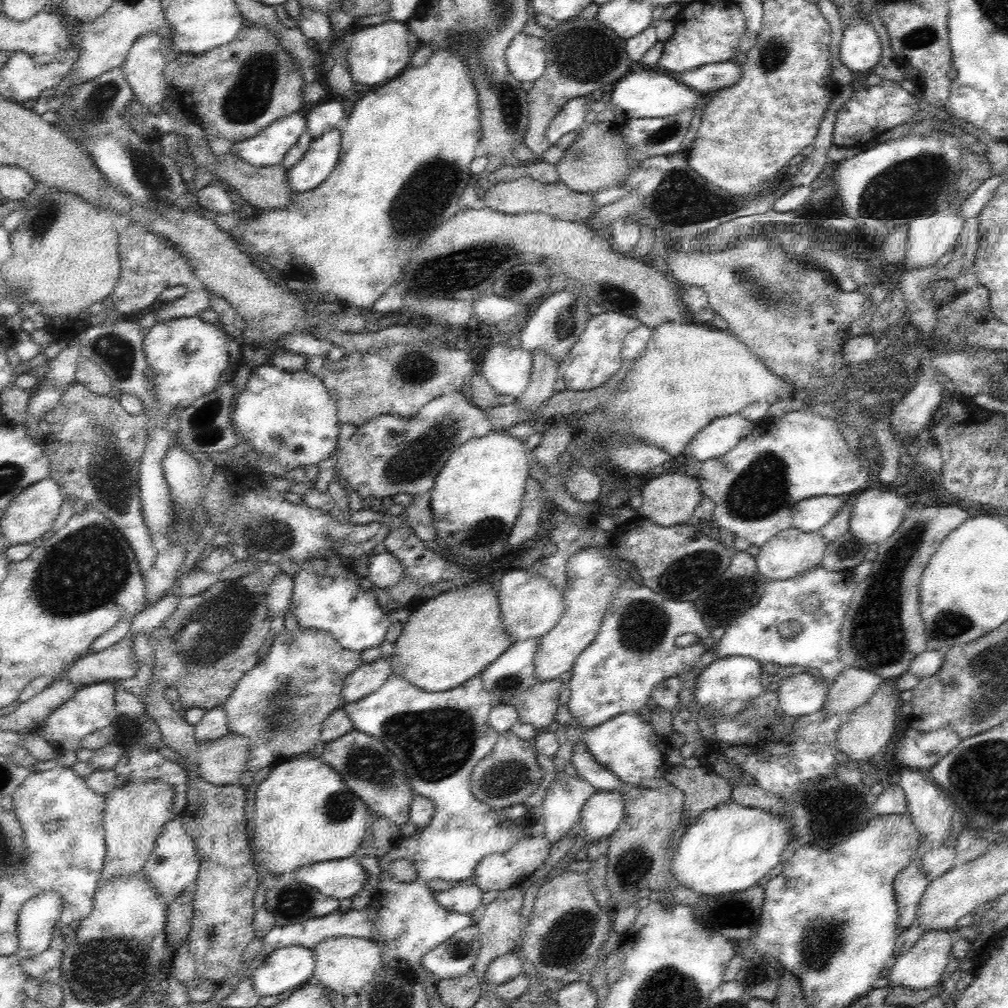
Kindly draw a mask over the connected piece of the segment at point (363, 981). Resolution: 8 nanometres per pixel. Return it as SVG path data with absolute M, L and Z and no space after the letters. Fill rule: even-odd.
M330 936L314 946L312 950L315 960L312 981L318 986L330 988L344 997L358 994L359 990L366 987L383 962L378 943L366 940L366 938Z

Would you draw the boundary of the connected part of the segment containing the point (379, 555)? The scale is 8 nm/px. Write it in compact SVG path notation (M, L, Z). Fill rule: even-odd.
M378 549L370 559L365 583L372 589L390 589L404 578L404 565L394 554Z

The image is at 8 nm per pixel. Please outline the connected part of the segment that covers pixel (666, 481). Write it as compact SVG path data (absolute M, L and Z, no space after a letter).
M682 472L674 474L662 474L652 478L642 488L642 505L638 513L646 519L650 519L658 526L674 526L686 522L703 500L703 493L699 482Z

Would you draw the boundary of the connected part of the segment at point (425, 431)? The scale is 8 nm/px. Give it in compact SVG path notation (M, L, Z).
M466 389L453 391L427 402L418 414L411 418L395 417L392 414L380 414L370 418L363 426L357 428L354 435L347 441L341 442L339 448L333 452L337 456L335 472L348 489L352 489L366 499L376 497L384 499L397 494L424 495L432 489L435 478L448 457L456 448L468 442L471 438L480 438L494 431L486 409L476 406L470 401Z

